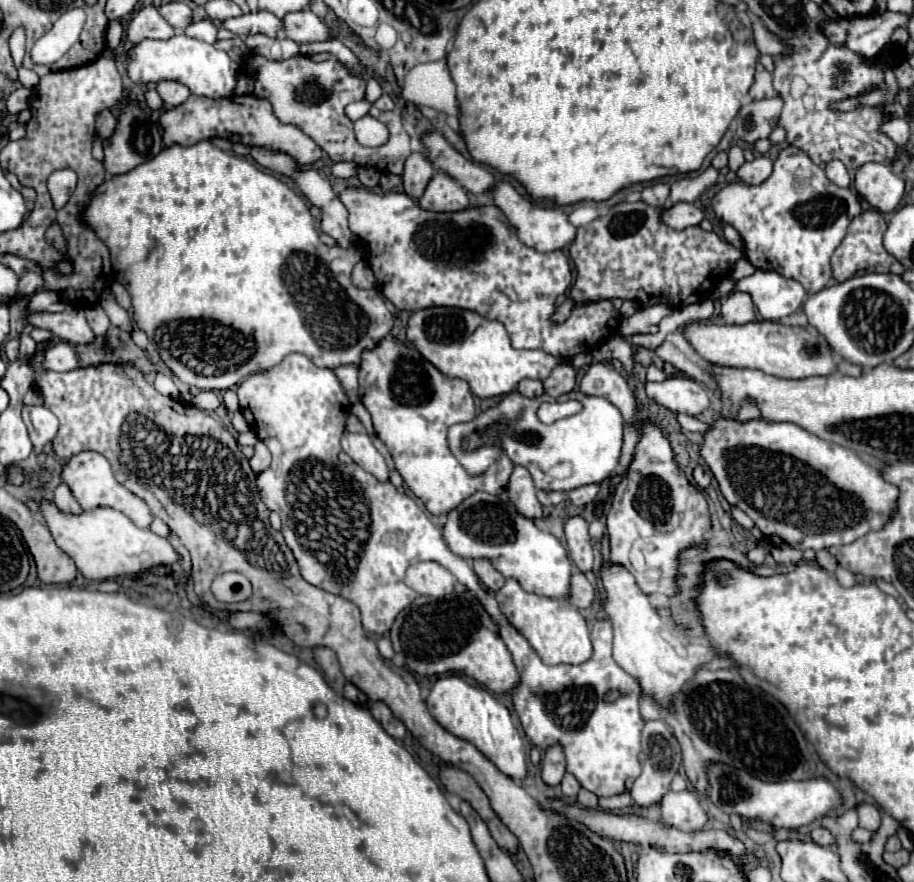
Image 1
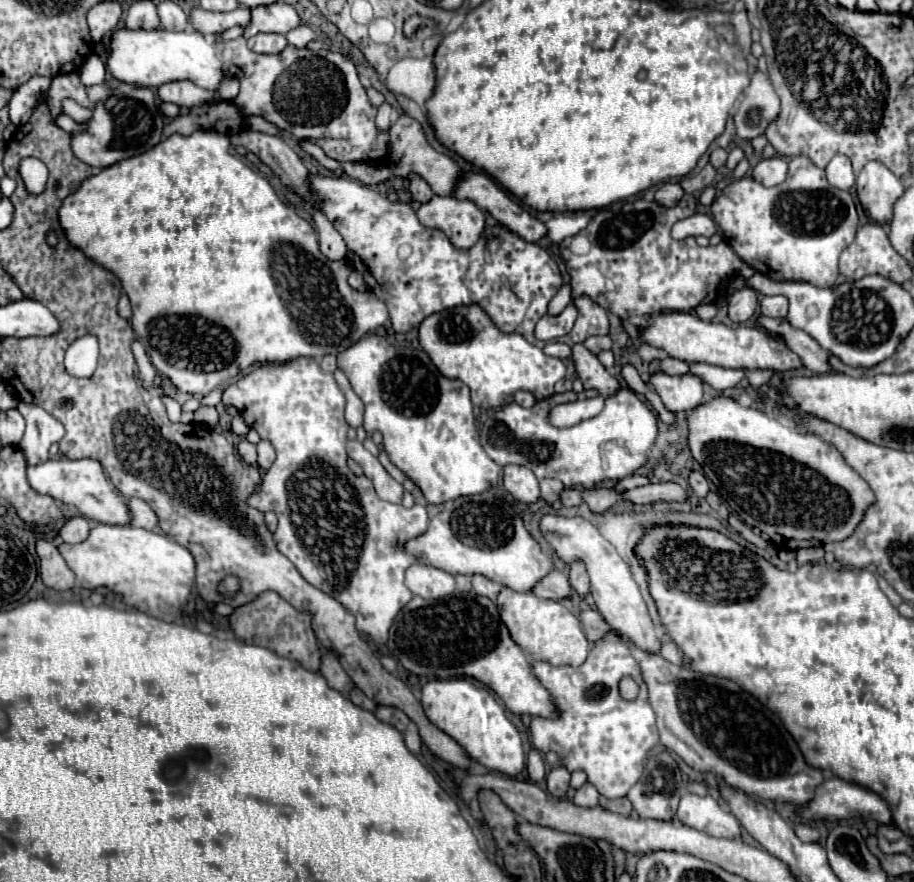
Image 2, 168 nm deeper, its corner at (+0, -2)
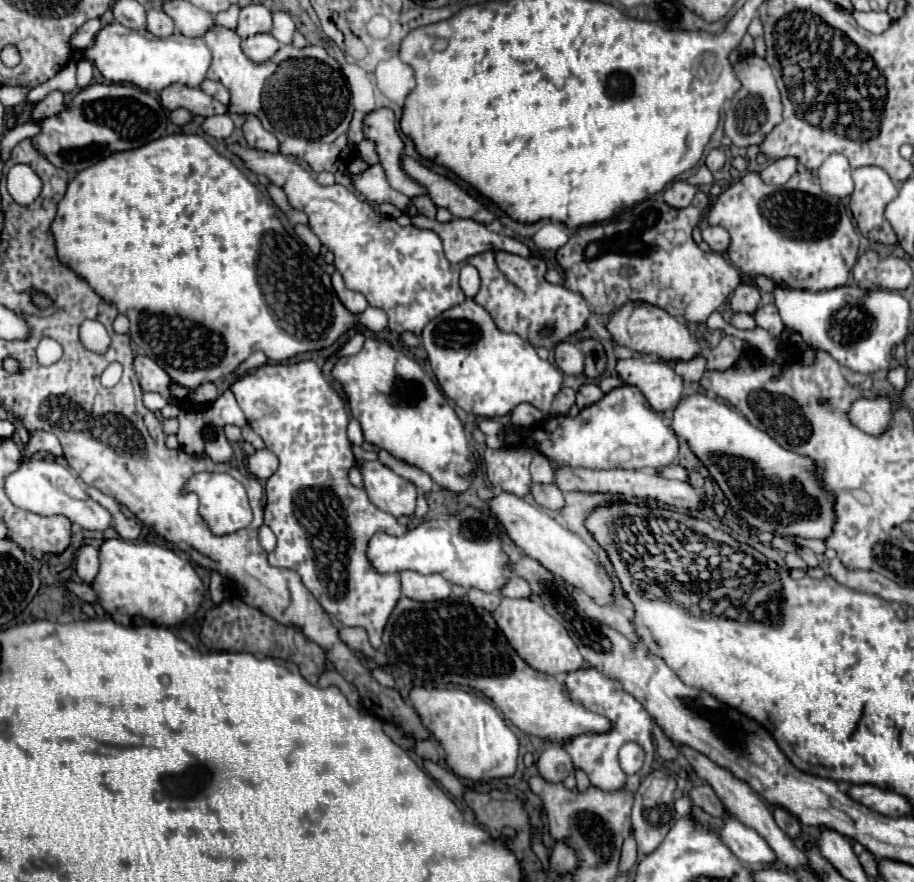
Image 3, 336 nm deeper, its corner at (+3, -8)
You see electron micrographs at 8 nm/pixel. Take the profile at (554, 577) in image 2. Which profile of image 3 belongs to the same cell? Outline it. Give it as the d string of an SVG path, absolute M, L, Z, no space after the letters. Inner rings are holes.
M514 573L510 575L508 583L502 589L502 595L506 597L516 597L516 599L524 599L524 597L532 597L532 589L528 585L528 581L524 581L522 577L516 577Z

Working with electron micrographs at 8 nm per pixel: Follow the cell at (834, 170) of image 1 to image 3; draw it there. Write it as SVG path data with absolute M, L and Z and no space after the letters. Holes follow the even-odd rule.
M830 155L822 167L818 169L818 179L824 193L832 193L834 197L848 197L854 189L852 185L852 167L844 155Z

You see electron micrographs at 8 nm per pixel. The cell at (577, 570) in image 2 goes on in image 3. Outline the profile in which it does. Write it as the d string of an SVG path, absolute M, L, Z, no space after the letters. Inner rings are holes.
M572 591L572 597L580 605L580 609L584 609L584 613L588 613L588 617L604 621L604 623L612 625L614 629L618 629L620 633L624 633L632 643L640 643L640 637L634 631L634 623L630 621L630 617L634 615L634 609L632 609L632 603L624 595L618 597L616 603L610 607L596 605L584 591Z

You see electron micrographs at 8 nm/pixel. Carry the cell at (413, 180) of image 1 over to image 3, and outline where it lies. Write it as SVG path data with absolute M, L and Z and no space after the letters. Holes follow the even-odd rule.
M418 195L418 197L412 199L412 203L418 209L418 213L422 213L422 215L426 215L430 219L436 217L436 205L432 203L432 199L428 195Z

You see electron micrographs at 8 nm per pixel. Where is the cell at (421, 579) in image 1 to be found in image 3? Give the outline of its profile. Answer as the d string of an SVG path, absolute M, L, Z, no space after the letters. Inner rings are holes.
M402 571L402 595L414 601L440 601L452 593L452 585L442 575L420 575Z

